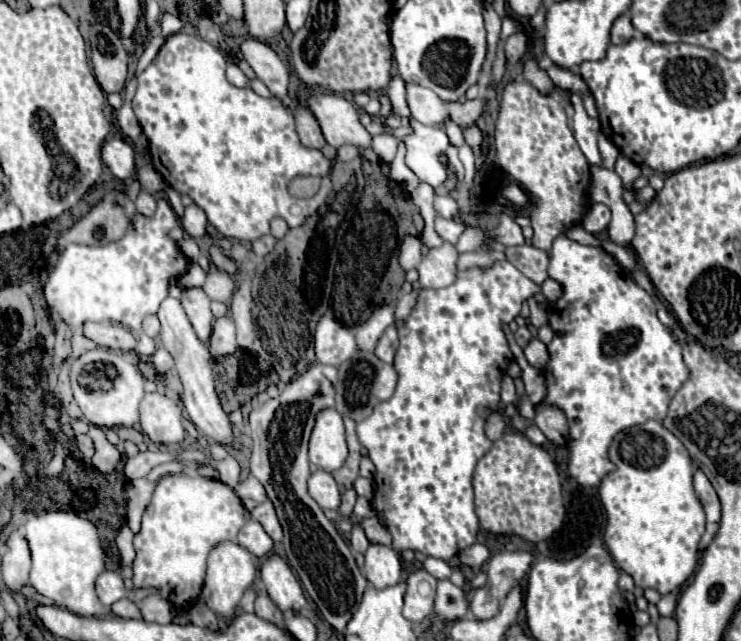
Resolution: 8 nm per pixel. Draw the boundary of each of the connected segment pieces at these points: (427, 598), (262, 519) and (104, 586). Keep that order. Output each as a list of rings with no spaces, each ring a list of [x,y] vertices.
[[[425,569],[413,571],[407,577],[407,593],[403,607],[405,619],[413,623],[425,621],[433,611],[435,589],[437,589],[437,579],[431,573],[427,573]]]
[[[271,501],[259,503],[259,507],[253,511],[253,517],[257,517],[257,521],[265,527],[265,531],[271,535],[273,541],[283,539],[283,529],[281,529],[281,523],[277,519],[277,513],[275,513],[275,507]]]
[[[103,571],[97,579],[97,597],[103,605],[111,607],[115,601],[125,597],[125,585],[123,585],[123,577],[119,573],[113,571]]]

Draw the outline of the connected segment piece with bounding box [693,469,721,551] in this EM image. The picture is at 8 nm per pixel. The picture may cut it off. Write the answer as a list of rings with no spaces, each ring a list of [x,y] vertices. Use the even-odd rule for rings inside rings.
[[[697,469],[695,475],[693,475],[693,487],[695,487],[695,493],[697,493],[697,497],[699,497],[705,513],[707,513],[707,529],[705,529],[705,533],[703,533],[703,537],[701,537],[701,543],[699,543],[699,549],[703,551],[703,549],[711,543],[713,535],[715,535],[717,529],[719,529],[721,507],[719,507],[717,493],[713,491],[709,479],[705,477],[705,473],[703,473],[701,469]]]

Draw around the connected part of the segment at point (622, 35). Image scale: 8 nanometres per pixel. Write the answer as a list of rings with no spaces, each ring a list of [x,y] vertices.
[[[625,13],[625,15],[617,17],[617,21],[611,27],[611,43],[615,43],[615,45],[627,43],[633,37],[633,33],[635,33],[635,27],[633,27],[629,15]]]

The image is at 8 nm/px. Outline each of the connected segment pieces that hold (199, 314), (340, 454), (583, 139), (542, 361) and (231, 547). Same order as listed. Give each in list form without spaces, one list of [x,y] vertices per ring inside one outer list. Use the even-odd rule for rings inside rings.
[[[199,287],[183,289],[181,305],[201,343],[209,343],[211,331],[213,331],[213,315],[211,315],[209,303],[211,303],[211,299],[203,293],[203,289],[199,289]]]
[[[335,409],[321,411],[309,441],[309,461],[325,471],[337,471],[347,459],[345,425]]]
[[[573,93],[571,95],[571,107],[573,107],[573,117],[571,117],[571,127],[573,127],[573,133],[575,133],[575,139],[581,147],[581,151],[585,153],[587,161],[591,165],[597,165],[597,167],[603,167],[603,161],[601,161],[601,153],[599,153],[599,147],[597,147],[597,133],[599,133],[599,121],[597,119],[591,119],[585,109],[583,109],[583,103],[581,103],[581,95]]]
[[[531,339],[531,343],[525,347],[525,357],[535,369],[541,371],[549,361],[549,351],[547,351],[545,343],[541,343],[539,339]]]
[[[221,541],[217,543],[207,557],[207,577],[205,577],[205,585],[203,585],[203,597],[205,603],[211,611],[215,611],[217,615],[223,615],[225,619],[233,617],[239,599],[245,591],[245,587],[249,587],[255,579],[257,567],[255,567],[255,557],[241,547],[237,541]]]

